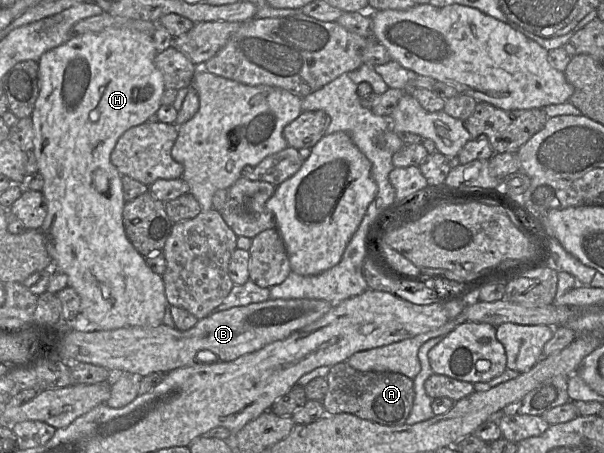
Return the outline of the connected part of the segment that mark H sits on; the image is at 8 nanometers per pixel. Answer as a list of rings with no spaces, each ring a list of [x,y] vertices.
[[[106,28],[100,32],[77,34],[64,44],[45,52],[39,59],[39,95],[31,115],[34,129],[34,148],[39,173],[44,178],[42,193],[47,203],[47,216],[40,231],[46,239],[46,247],[53,259],[53,271],[60,271],[68,276],[68,286],[75,289],[81,298],[80,319],[77,325],[85,325],[85,331],[112,330],[123,327],[157,327],[163,324],[166,307],[169,305],[165,285],[161,275],[153,272],[142,256],[128,239],[123,224],[125,200],[122,189],[122,175],[112,164],[110,158],[118,139],[131,127],[153,120],[161,104],[165,91],[162,72],[155,65],[157,50],[152,36],[129,28]]]

